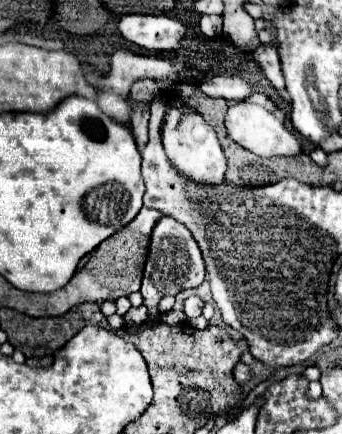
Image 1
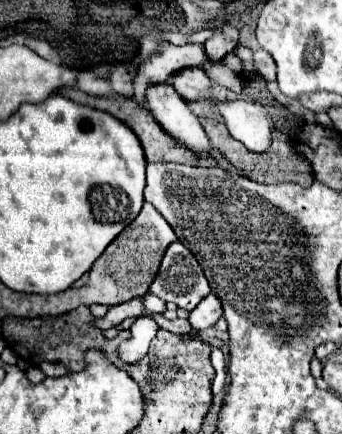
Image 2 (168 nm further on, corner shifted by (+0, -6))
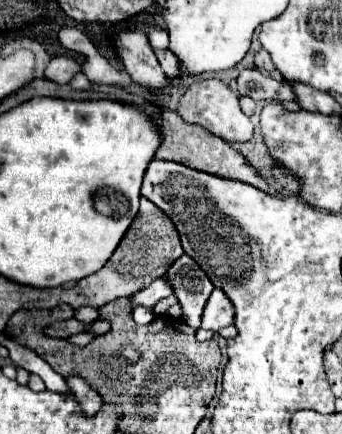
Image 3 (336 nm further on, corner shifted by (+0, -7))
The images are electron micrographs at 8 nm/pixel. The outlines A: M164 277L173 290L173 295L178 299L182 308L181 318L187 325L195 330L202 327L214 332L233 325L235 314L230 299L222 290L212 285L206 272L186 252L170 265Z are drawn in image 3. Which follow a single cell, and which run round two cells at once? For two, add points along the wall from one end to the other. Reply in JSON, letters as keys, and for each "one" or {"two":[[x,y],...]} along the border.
{"A":{"two":[[215,288],[208,296],[202,309],[200,315],[201,326]]}}

